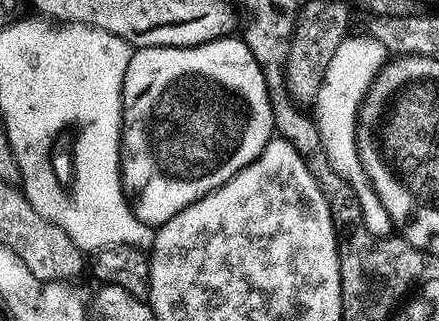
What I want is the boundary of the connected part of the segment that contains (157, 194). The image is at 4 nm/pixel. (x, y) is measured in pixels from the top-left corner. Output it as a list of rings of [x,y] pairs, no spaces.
[[[219,38],[195,46],[141,47],[131,56],[129,69],[123,78],[123,125],[119,140],[119,169],[123,177],[123,190],[127,193],[135,215],[152,229],[158,228],[160,223],[169,221],[169,217],[181,213],[181,209],[185,209],[191,203],[196,203],[210,191],[215,191],[221,185],[225,185],[225,181],[232,179],[238,171],[245,169],[254,159],[259,158],[259,154],[267,148],[267,144],[273,138],[271,106],[263,70],[259,68],[259,63],[254,59],[253,53],[243,39],[233,38]]]

